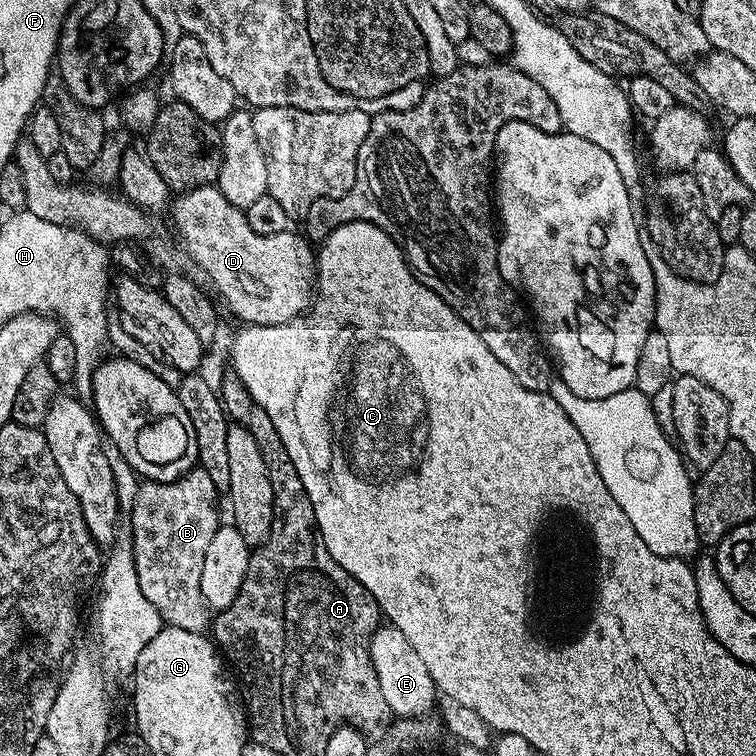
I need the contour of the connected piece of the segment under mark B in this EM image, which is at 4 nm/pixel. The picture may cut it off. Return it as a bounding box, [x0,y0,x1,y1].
[132,466,222,633]

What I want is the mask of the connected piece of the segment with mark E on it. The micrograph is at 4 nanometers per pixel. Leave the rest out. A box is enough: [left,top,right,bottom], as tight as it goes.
[368,626,438,716]

